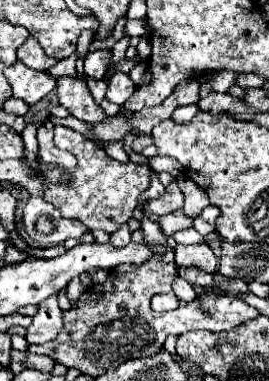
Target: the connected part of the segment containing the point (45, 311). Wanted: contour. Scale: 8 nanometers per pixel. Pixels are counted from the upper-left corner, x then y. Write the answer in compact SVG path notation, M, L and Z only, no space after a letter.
M51 296L51 298L43 300L39 304L37 314L33 316L33 324L27 328L25 340L29 344L49 342L51 338L55 338L55 334L59 334L61 322L63 322L61 318L63 318L63 312L57 306L57 296Z

